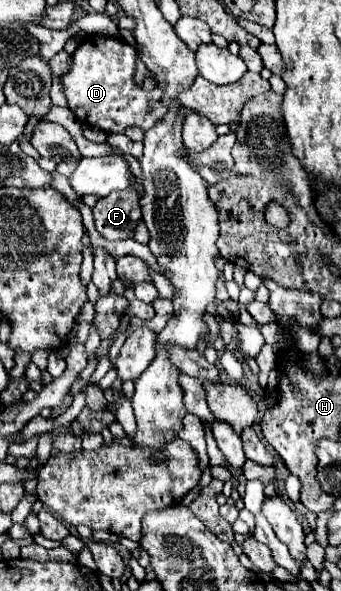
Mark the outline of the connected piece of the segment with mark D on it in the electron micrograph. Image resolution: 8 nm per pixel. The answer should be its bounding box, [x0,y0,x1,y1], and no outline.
[62,37,166,133]

